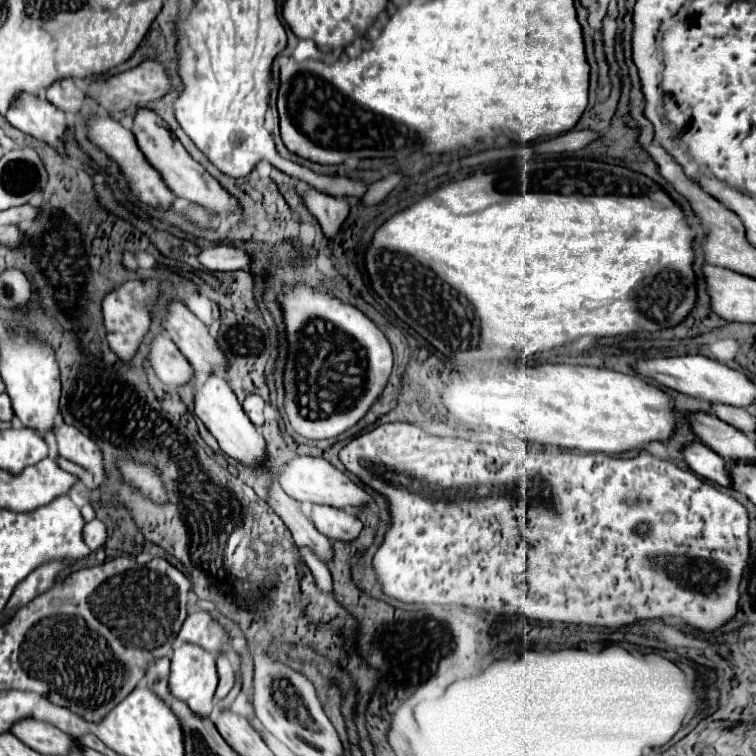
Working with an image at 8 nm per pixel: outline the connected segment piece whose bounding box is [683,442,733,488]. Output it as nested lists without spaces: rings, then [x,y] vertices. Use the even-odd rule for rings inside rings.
[[[701,442],[689,444],[683,450],[683,456],[695,474],[699,474],[699,476],[723,486],[723,488],[733,486],[731,476],[725,468],[725,460],[719,454],[715,454],[711,448],[707,448],[705,444],[701,444]]]

